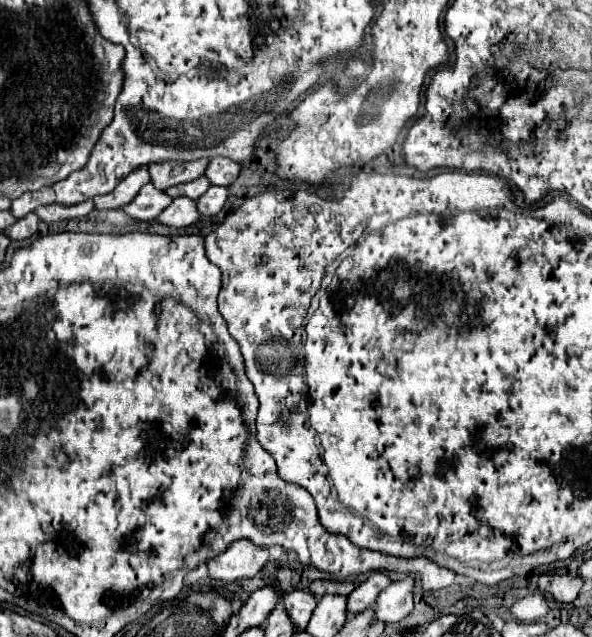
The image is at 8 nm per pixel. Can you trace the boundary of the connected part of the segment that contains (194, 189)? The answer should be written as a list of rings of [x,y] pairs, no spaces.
[[[203,175],[203,177],[195,179],[195,181],[191,181],[191,183],[181,183],[181,185],[169,187],[169,189],[167,189],[167,195],[171,195],[173,199],[179,197],[179,195],[185,195],[185,197],[189,197],[189,199],[199,199],[199,197],[209,189],[209,185],[211,185],[211,183],[209,183],[207,177]]]

